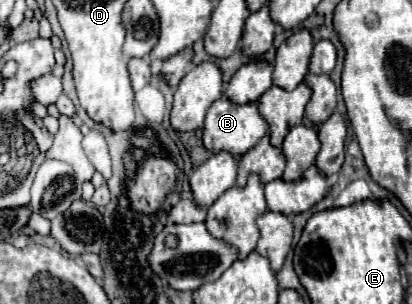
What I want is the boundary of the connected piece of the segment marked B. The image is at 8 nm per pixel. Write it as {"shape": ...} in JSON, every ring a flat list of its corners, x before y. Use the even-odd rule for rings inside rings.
{"shape":[[220,97,206,113,206,123,204,123,204,145,212,151,230,151,232,155,240,157,244,155,250,147,254,147,260,137,264,137,268,131,268,121,260,115,256,103,234,103,228,97]]}

